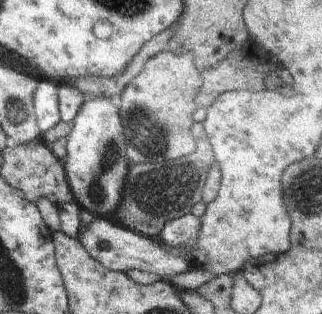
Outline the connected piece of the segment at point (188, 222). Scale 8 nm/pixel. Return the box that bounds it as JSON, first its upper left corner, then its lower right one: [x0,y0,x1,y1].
[159,213,200,249]

